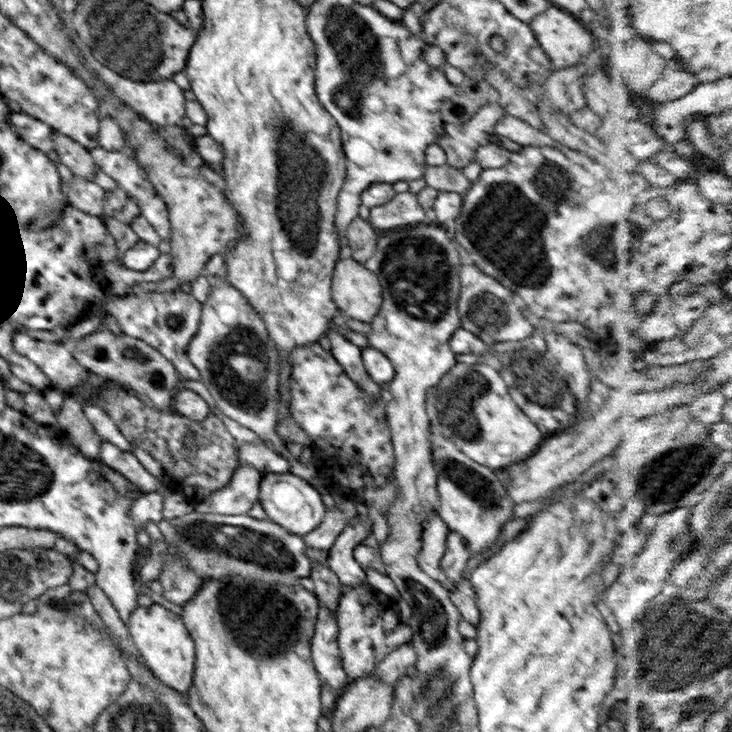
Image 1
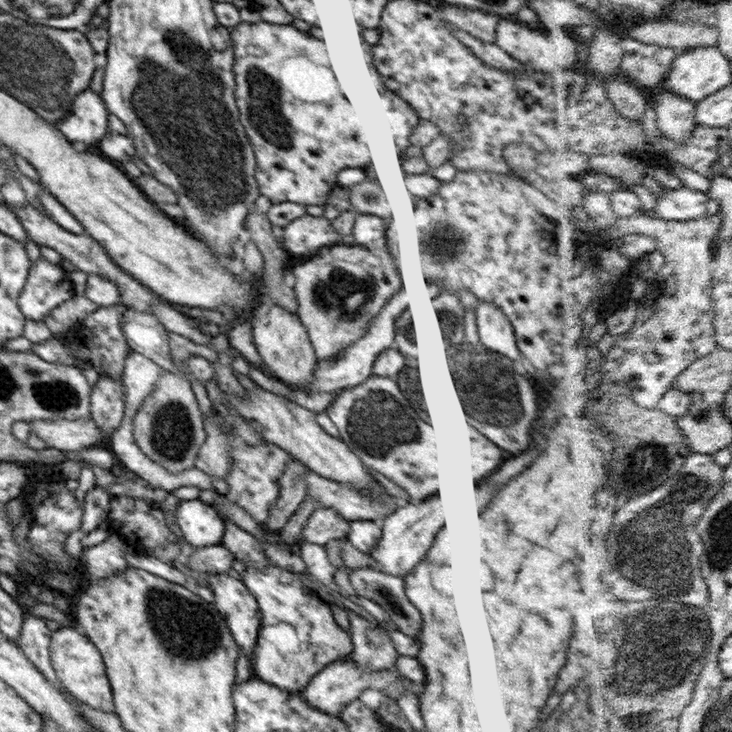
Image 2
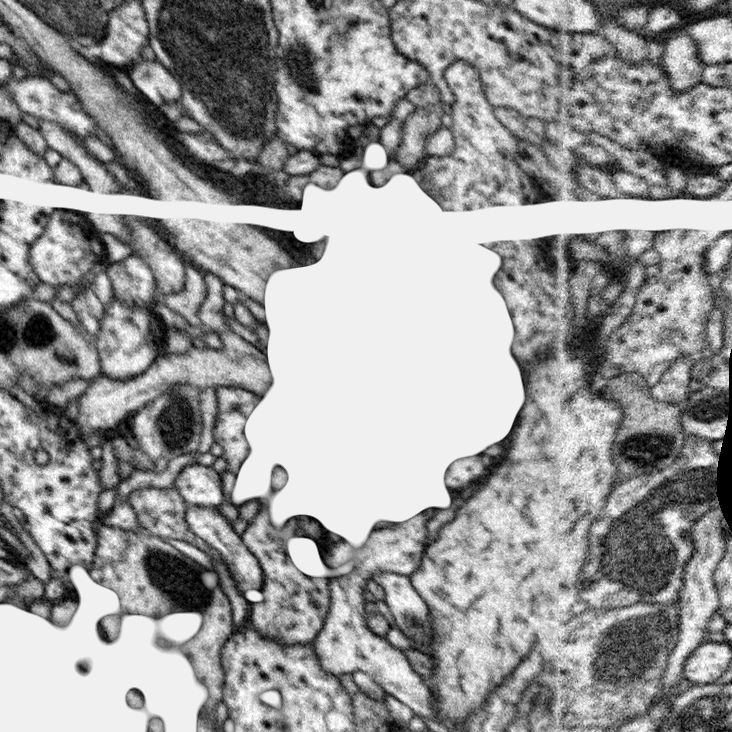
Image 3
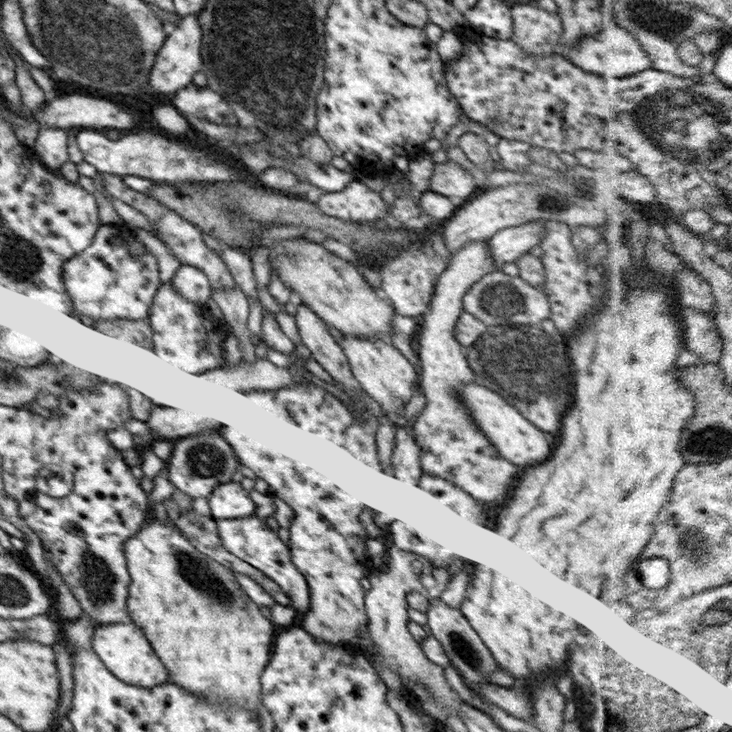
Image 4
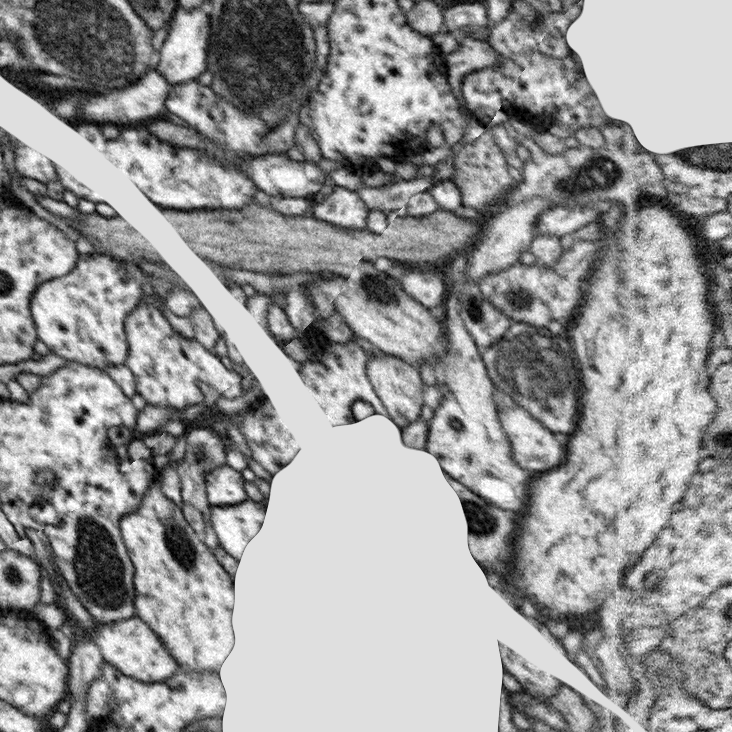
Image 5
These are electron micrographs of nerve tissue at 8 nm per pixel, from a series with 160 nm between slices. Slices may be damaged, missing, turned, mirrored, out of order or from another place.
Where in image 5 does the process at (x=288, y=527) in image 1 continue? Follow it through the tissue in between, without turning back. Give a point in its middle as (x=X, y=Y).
(x=224, y=487)

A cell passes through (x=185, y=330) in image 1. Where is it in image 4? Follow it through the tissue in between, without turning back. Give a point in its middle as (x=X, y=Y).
(x=192, y=284)

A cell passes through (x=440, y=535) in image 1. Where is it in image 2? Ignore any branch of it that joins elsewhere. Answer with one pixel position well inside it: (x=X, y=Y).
(x=388, y=592)

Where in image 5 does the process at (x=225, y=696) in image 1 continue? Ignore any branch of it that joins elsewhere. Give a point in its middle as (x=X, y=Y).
(x=195, y=607)

